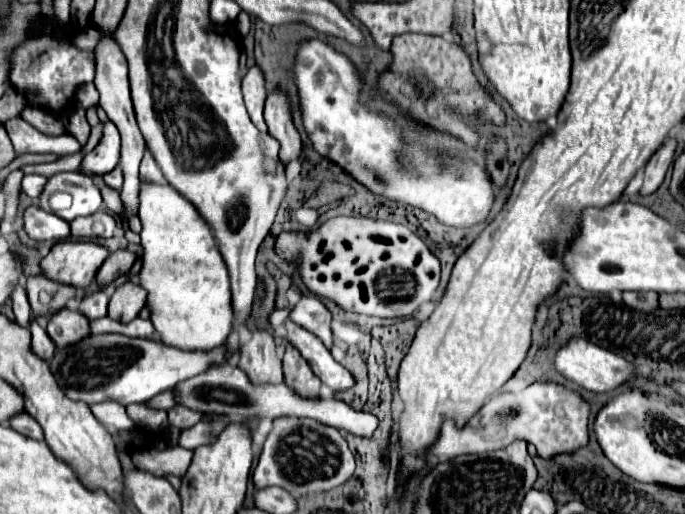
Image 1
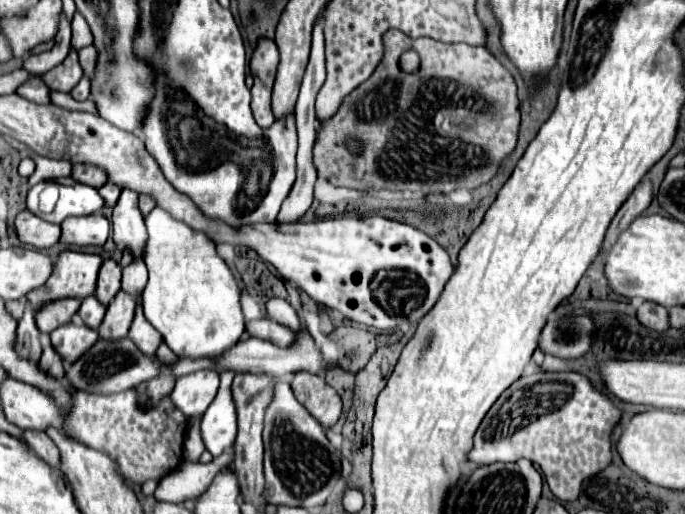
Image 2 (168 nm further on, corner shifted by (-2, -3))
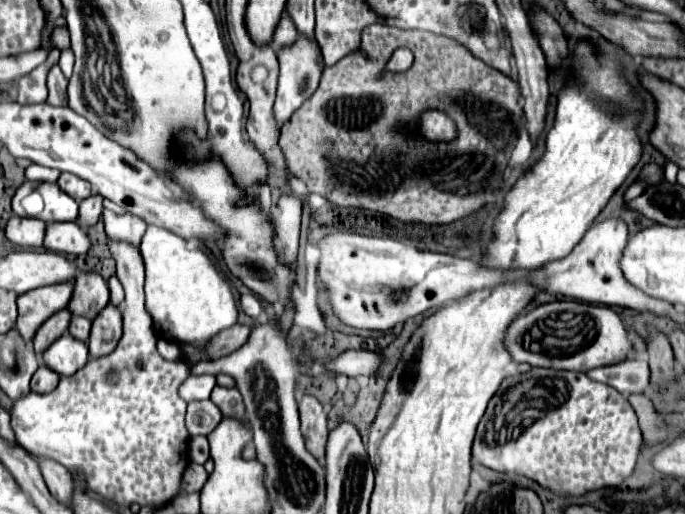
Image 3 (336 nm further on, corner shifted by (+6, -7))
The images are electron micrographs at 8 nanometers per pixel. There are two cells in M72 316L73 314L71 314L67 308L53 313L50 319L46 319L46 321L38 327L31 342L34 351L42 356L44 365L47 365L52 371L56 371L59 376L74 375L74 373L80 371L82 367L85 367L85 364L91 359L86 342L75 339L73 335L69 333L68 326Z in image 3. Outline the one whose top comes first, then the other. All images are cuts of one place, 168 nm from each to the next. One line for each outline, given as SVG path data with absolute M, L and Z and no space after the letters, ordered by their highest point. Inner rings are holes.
M65 308L57 311L57 313L53 313L50 319L46 319L46 321L38 327L37 332L35 332L32 338L31 344L34 351L42 355L58 337L63 335L65 330L68 330L72 316L73 314Z
M65 330L41 356L44 365L59 376L74 375L91 359L86 342L75 339L69 330Z

